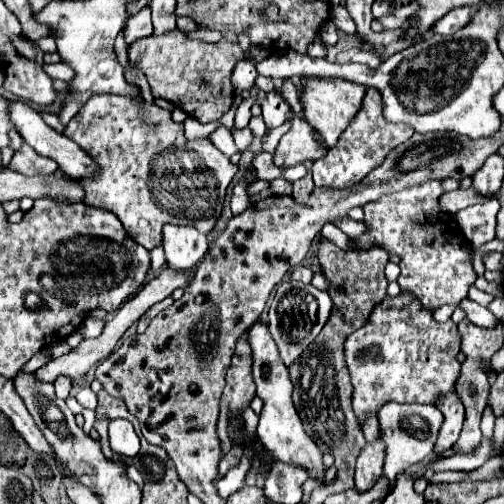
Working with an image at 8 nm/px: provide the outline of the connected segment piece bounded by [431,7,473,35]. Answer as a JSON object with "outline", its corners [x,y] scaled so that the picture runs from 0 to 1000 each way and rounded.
{"outline":[[[907,14],[903,22],[891,22],[879,38],[871,38],[855,62],[871,65],[871,69],[899,69],[903,62],[911,62],[911,54],[927,50],[927,38],[935,38],[938,30],[938,14]]]}

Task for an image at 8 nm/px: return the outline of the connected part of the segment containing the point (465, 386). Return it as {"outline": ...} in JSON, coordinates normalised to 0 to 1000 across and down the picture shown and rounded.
{"outline":[[[919,633],[911,641],[911,665],[915,665],[915,696],[923,700],[923,716],[915,720],[915,740],[907,748],[903,776],[911,780],[911,788],[919,792],[919,804],[923,804],[923,843],[919,843],[919,855],[915,855],[915,867],[911,867],[907,883],[903,883],[903,891],[911,899],[931,899],[935,891],[942,891],[950,883],[950,871],[954,871],[950,835],[954,835],[958,812],[966,808],[970,740],[982,740],[982,732],[974,728],[974,708],[978,708],[982,696],[994,692],[998,669],[994,669],[994,657],[942,649],[931,633]]]}

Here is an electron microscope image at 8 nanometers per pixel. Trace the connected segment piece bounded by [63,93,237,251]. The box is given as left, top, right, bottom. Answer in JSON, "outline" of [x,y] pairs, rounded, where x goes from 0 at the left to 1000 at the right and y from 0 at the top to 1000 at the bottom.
{"outline":[[[280,185],[276,196],[256,188],[185,188],[157,216],[157,236],[141,236],[125,266],[149,276],[149,284],[157,284],[196,323],[196,331],[204,331],[196,355],[161,359],[165,371],[173,371],[173,407],[228,423],[252,462],[292,498],[323,482],[323,446],[331,442],[379,446],[403,466],[423,458],[438,431],[446,383],[470,331],[419,284],[419,276],[371,276],[363,268],[363,244],[343,244],[339,220],[292,204]]]}

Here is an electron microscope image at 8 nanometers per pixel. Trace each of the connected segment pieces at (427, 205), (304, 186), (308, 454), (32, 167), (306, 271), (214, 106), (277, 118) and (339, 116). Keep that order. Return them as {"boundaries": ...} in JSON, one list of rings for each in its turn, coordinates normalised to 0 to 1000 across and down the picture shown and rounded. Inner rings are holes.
{"boundaries":[[[[847,359],[827,371],[812,371],[796,383],[760,387],[748,399],[720,407],[724,462],[700,474],[700,494],[724,498],[736,490],[760,490],[768,502],[788,494],[792,518],[792,569],[800,581],[819,581],[847,613],[875,605],[911,605],[927,589],[931,569],[946,546],[935,526],[935,490],[907,454],[903,435],[871,415],[871,391],[879,387],[875,359]]],[[[613,343],[609,351],[601,351],[597,359],[581,363],[581,391],[585,391],[585,399],[589,399],[589,403],[609,403],[621,371],[625,371],[625,367],[621,367],[621,355],[617,355],[617,343]]],[[[506,641],[494,653],[494,681],[502,692],[502,752],[510,760],[510,784],[522,792],[522,812],[514,819],[514,843],[510,843],[514,871],[522,875],[530,895],[542,899],[542,907],[550,907],[562,919],[601,927],[613,938],[613,950],[641,958],[645,954],[645,923],[637,915],[641,899],[633,895],[625,875],[601,855],[601,839],[577,796],[581,760],[573,748],[573,732],[558,716],[554,692],[550,692],[534,653],[522,641]]],[[[46,288],[22,315],[18,327],[26,339],[38,339],[46,347],[101,347],[113,335],[113,323],[69,304],[58,288]]],[[[601,528],[585,530],[575,546],[577,556],[593,558],[605,563],[615,562],[619,550],[621,538],[615,532]]],[[[355,58],[327,69],[296,69],[256,93],[256,121],[272,129],[300,169],[304,192],[335,196],[395,244],[438,236],[462,208],[466,181],[458,173],[458,145],[482,101],[462,81],[407,85],[371,77]]],[[[546,177],[534,181],[534,185],[526,185],[526,196],[518,204],[518,216],[522,216],[522,236],[526,236],[526,248],[530,252],[554,252],[577,228],[573,204]]],[[[601,153],[593,196],[601,208],[605,236],[637,264],[645,284],[653,292],[665,292],[673,268],[692,252],[696,236],[704,232],[704,220],[712,220],[720,204],[720,181],[724,173],[712,165],[696,165],[685,157],[645,157],[645,153]]]]}

